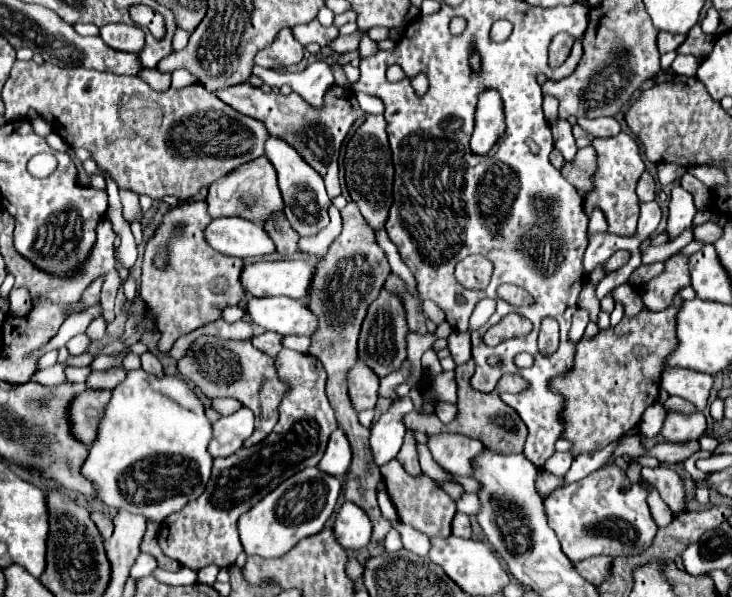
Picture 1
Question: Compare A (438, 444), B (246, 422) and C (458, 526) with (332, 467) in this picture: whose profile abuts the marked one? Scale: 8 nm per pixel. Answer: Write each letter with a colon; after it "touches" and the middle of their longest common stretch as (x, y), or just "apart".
A: apart
B: apart
C: apart

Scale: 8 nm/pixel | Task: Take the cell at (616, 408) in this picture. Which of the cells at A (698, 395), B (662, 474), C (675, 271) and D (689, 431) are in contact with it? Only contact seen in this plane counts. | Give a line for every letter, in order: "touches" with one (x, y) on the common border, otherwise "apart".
A: touches (660, 378)
B: apart
C: touches (658, 311)
D: apart

